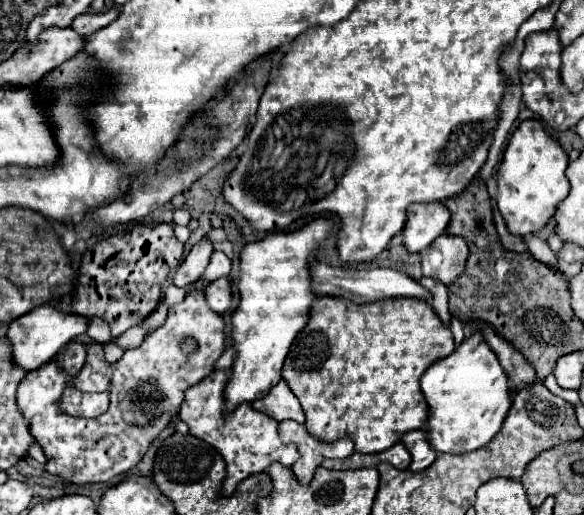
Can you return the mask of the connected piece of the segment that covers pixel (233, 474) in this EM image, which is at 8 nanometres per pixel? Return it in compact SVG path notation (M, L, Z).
M213 371L209 377L199 381L197 385L189 387L185 391L185 401L181 403L181 411L179 411L179 419L183 423L187 423L189 433L195 435L197 439L211 443L211 447L215 447L221 453L221 457L225 459L227 477L221 487L223 495L231 495L245 477L265 471L275 461L281 463L283 467L291 467L299 459L295 445L281 443L279 431L277 431L279 423L275 419L267 417L261 411L255 411L247 403L239 405L233 413L223 411L223 405L225 405L223 389L229 381L229 375L231 375L231 371Z

